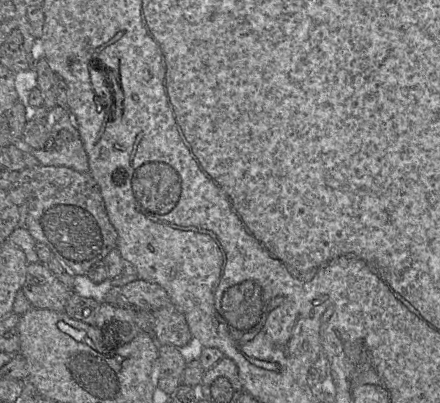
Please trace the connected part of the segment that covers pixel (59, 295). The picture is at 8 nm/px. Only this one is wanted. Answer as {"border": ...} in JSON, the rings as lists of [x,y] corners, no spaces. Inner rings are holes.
{"border":[[[29,263],[22,288],[32,307],[64,312],[73,291],[41,263]]]}

